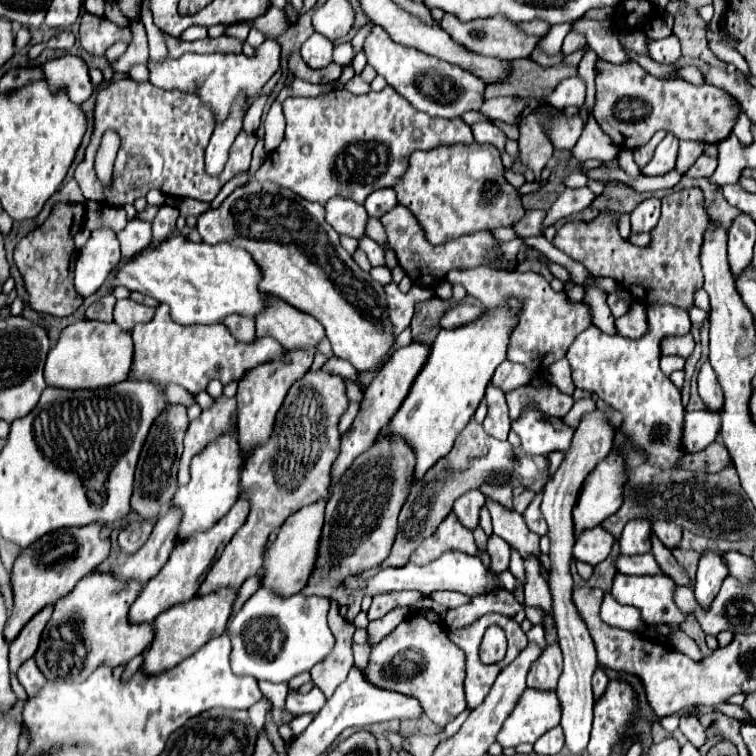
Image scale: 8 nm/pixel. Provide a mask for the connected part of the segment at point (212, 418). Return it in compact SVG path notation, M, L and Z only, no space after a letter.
M220 396L214 400L214 404L188 426L186 438L184 438L184 454L180 460L180 470L178 470L178 484L184 486L190 480L190 460L196 456L206 442L218 438L222 432L228 432L232 428L230 416L236 410L236 400Z

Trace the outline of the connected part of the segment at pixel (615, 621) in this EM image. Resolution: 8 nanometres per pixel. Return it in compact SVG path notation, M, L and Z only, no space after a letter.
M604 592L602 606L600 606L600 618L604 618L604 622L608 626L624 628L624 630L634 630L636 626L642 624L640 614L636 612L636 608L626 608L626 606L618 604L616 598L610 596L610 592Z

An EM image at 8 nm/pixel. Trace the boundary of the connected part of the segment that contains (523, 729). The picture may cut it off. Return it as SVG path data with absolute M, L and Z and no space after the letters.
M528 688L516 710L504 720L496 742L502 748L514 748L522 742L534 744L544 732L560 724L560 704L554 692L536 692Z

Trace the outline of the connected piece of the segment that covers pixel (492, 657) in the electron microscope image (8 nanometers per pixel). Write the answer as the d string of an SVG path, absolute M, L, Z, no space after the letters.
M490 626L480 644L480 662L494 664L504 658L504 650L506 650L506 636L504 636L502 628Z

